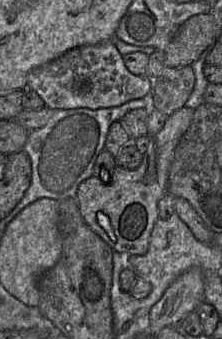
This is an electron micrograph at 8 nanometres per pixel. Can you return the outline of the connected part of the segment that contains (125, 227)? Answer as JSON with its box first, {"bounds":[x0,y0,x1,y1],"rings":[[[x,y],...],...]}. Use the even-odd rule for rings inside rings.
{"bounds":[75,106,193,255],"rings":[[[183,106],[167,116],[161,130],[150,137],[148,148],[138,168],[126,169],[116,165],[110,185],[94,175],[79,184],[75,198],[84,221],[114,251],[127,255],[142,255],[147,252],[151,231],[159,219],[158,202],[168,193],[169,172],[175,150],[192,122],[193,112],[193,109]],[[100,211],[109,216],[116,242],[109,238],[108,233],[98,223],[97,214]]]}

